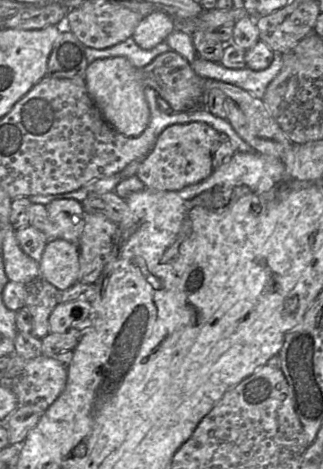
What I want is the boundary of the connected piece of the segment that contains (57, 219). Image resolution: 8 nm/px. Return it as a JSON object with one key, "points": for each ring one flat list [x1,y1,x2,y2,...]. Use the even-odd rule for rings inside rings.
{"points":[[56,199,46,205,46,209,49,223,43,234,47,239,64,239,78,247,85,224,82,202,74,199]]}

